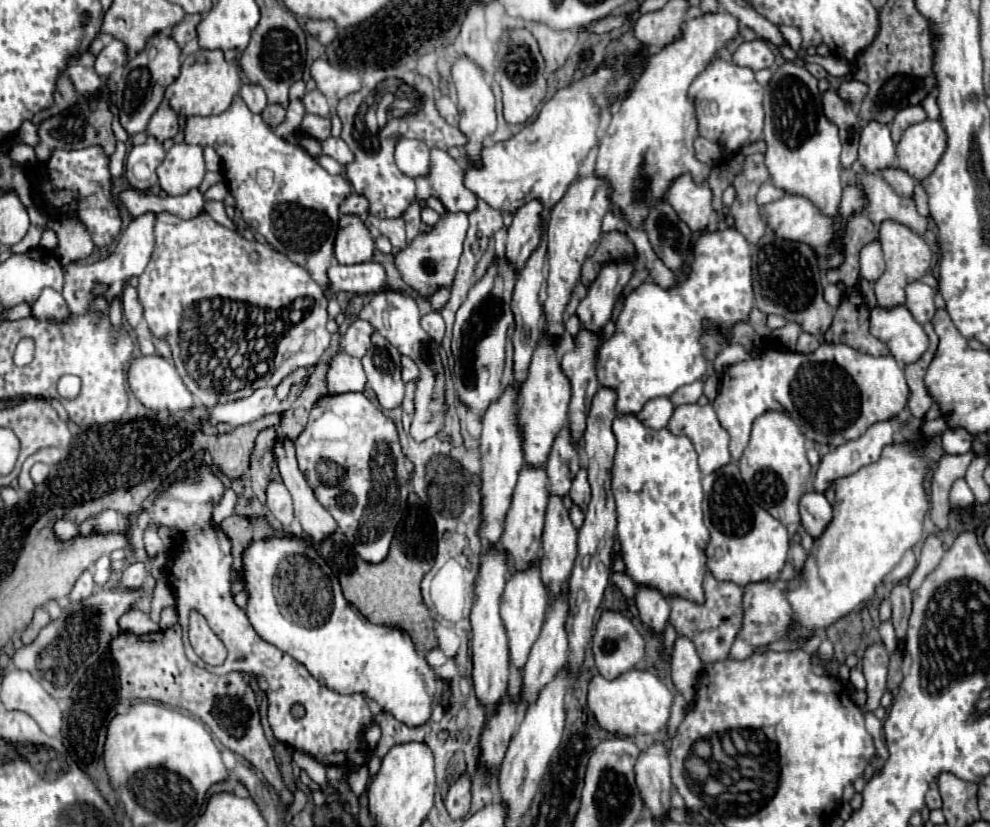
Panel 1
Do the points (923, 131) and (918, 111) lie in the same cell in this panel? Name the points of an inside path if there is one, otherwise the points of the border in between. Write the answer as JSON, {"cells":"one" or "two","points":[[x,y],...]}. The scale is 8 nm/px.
{"cells":"two","points":[[895,143],[900,141],[904,130],[908,126],[927,119]]}

